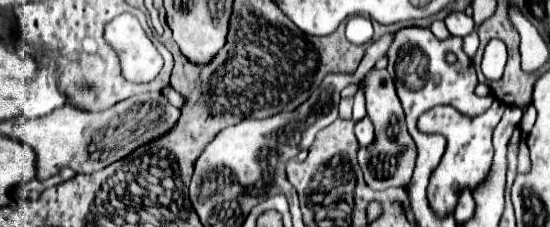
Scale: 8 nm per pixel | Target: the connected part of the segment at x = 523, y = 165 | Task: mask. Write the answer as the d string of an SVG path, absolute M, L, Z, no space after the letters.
M520 142L518 154L518 171L522 174L528 173L531 169L529 149L524 142Z

